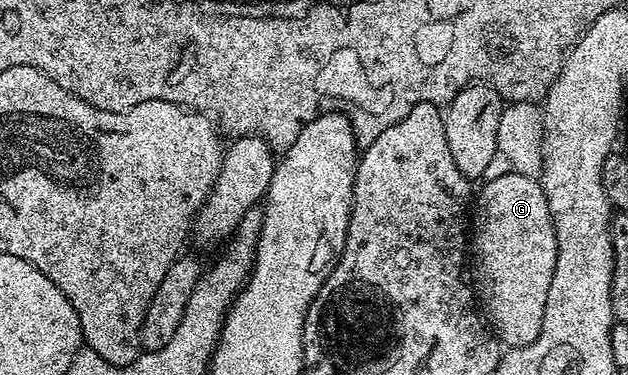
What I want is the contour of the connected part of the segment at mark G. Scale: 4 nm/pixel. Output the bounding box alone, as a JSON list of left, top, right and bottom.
[469,170,557,348]

